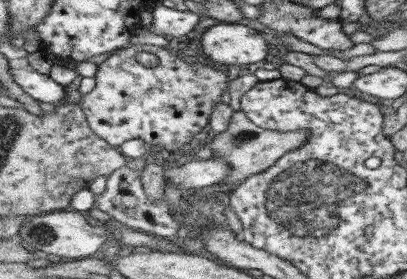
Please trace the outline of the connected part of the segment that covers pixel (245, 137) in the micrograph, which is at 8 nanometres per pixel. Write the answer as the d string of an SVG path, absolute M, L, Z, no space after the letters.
M241 109L234 112L230 128L222 134L215 136L205 145L212 150L212 160L224 160L233 167L232 175L222 180L221 183L234 182L235 180L246 180L252 176L267 172L275 163L278 163L288 152L302 148L302 144L308 138L308 129L298 129L294 131L277 131L262 128L254 121L250 120L247 114Z

